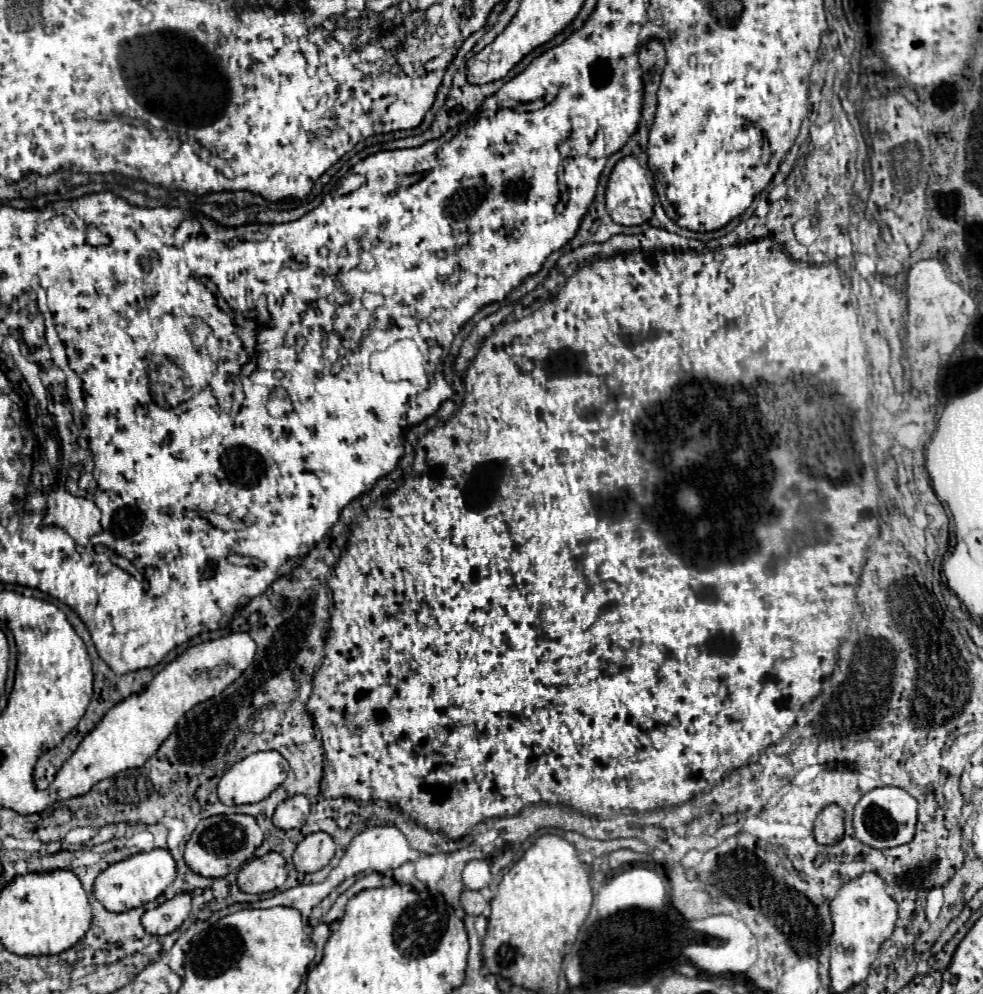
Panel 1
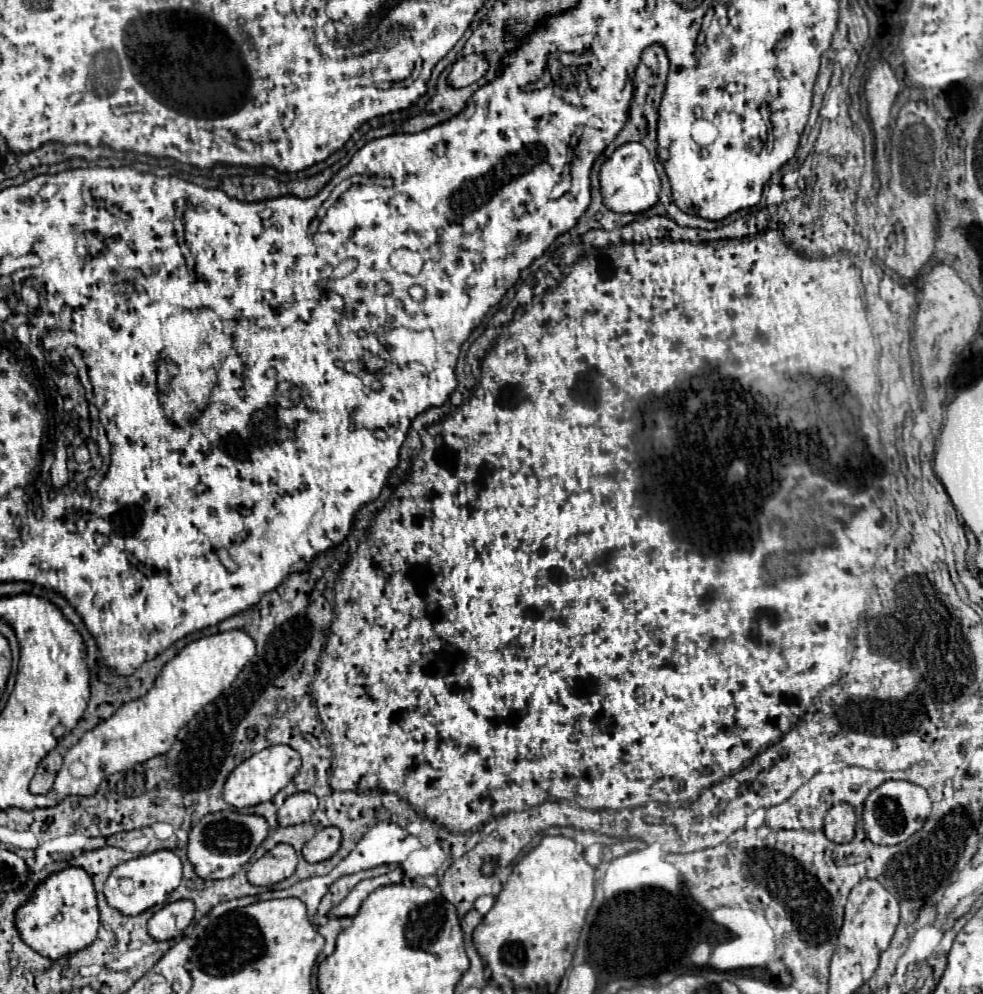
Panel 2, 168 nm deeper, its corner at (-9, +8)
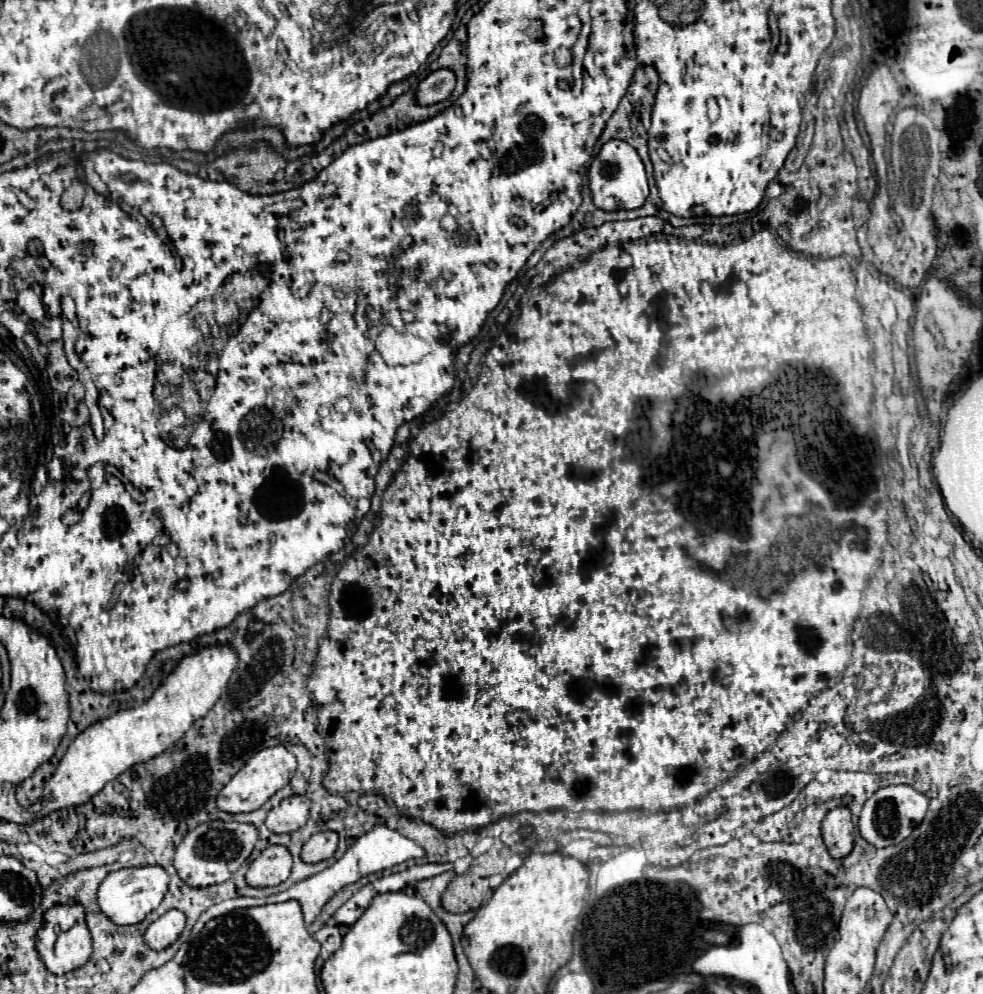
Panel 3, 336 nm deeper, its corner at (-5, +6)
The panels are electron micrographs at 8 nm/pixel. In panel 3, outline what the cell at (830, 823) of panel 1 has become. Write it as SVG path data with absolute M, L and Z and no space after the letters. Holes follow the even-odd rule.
M847 807L831 809L821 823L823 841L833 857L845 857L853 849L855 827L851 823L851 811Z

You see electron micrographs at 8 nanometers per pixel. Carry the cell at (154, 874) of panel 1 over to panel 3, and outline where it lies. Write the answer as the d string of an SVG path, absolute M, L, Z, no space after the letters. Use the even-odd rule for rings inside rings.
M145 865L145 867L131 867L119 869L105 877L99 885L99 907L101 911L117 925L135 925L141 923L153 909L159 907L167 893L169 873L161 865Z

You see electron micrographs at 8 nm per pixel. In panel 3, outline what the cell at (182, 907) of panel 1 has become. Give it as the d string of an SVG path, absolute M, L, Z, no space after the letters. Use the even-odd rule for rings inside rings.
M177 909L167 911L165 915L161 915L157 921L153 921L147 931L145 931L145 943L151 949L165 949L169 947L173 941L177 941L177 937L181 935L185 927L185 915Z

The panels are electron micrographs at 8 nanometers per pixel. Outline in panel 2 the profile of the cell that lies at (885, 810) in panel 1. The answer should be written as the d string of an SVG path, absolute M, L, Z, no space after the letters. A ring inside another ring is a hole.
M885 781L865 799L863 825L867 837L877 845L897 845L907 841L913 833L917 833L927 815L931 813L931 799L927 791L909 781Z

